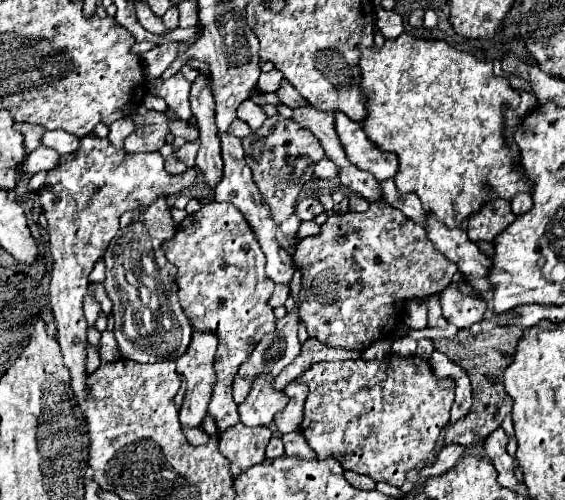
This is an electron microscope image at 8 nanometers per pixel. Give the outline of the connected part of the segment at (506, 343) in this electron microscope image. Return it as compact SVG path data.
M481 327L479 331L475 329L463 329L459 331L453 339L439 339L433 341L435 351L445 353L453 363L457 363L459 367L463 367L471 379L471 387L473 387L473 405L471 411L459 419L455 425L447 427L447 443L459 443L459 445L473 445L473 443L481 443L483 439L487 439L489 433L493 433L495 429L501 427L503 419L511 413L513 409L513 399L507 395L505 387L503 387L503 373L507 369L507 365L513 359L517 341L523 337L523 329L521 327L495 327L495 329L485 329Z

